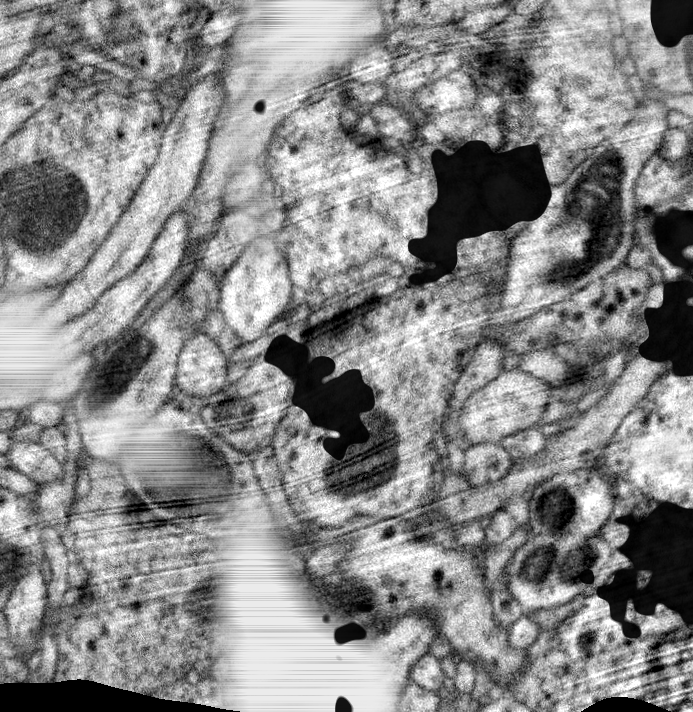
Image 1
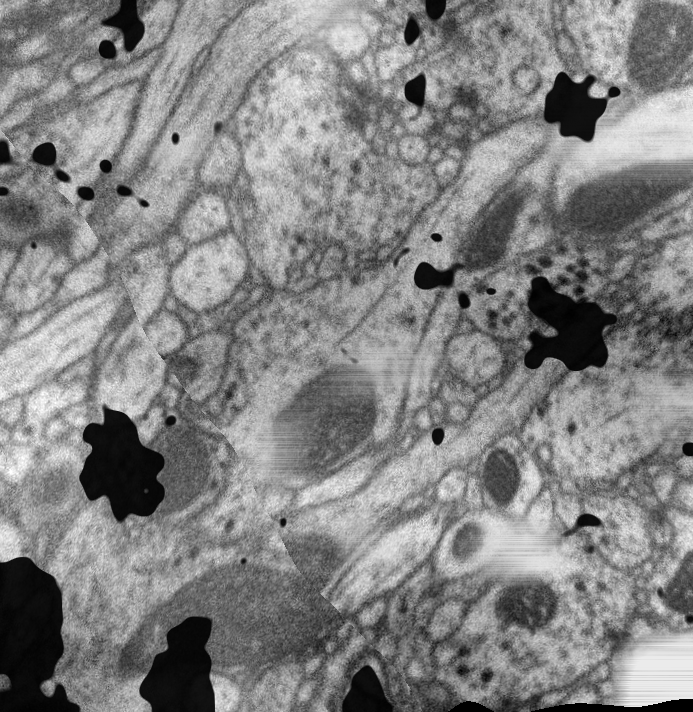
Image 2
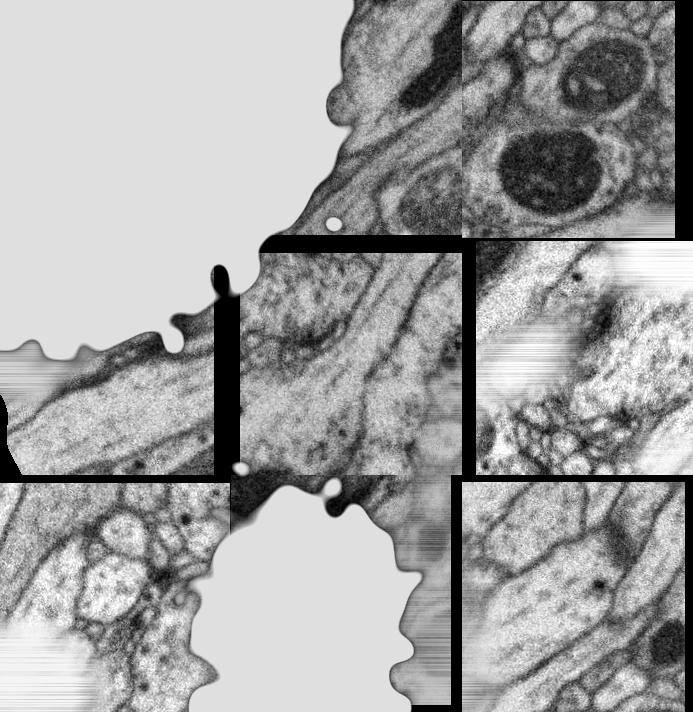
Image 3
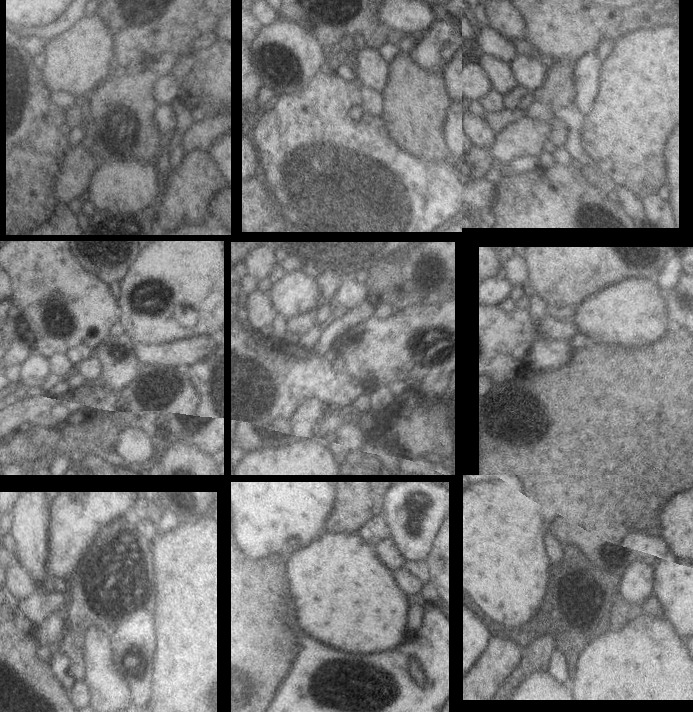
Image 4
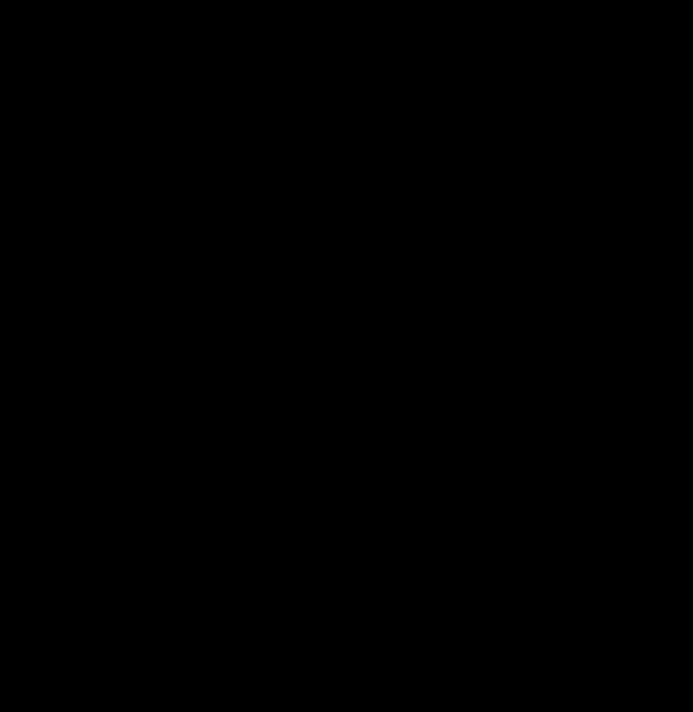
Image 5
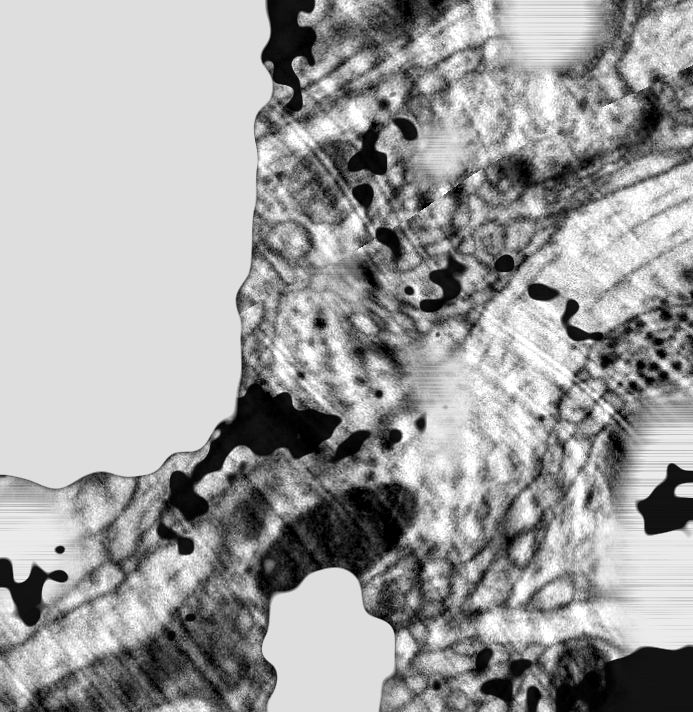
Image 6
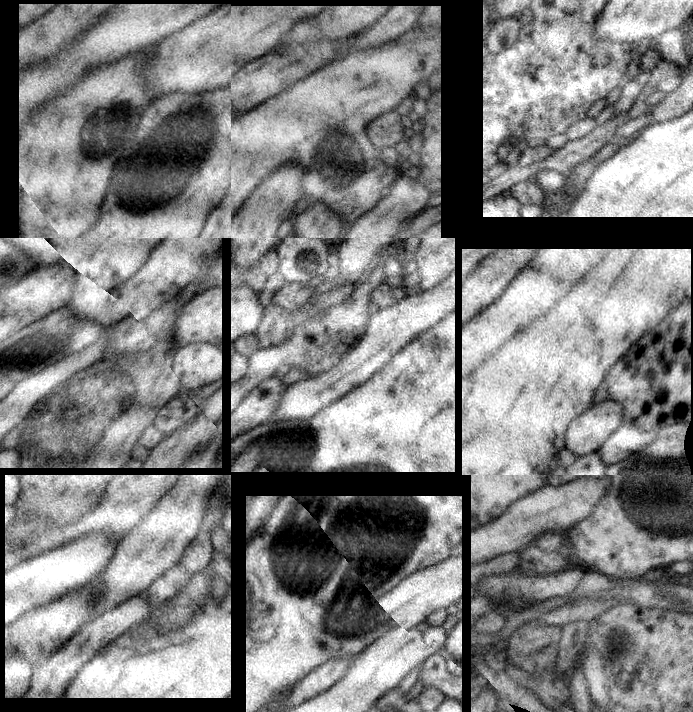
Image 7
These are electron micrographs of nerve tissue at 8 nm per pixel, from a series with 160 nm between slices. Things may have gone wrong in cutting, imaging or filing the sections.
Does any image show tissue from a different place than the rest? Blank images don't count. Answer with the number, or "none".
4

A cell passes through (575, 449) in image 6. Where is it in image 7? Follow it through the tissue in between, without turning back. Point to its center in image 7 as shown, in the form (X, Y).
(589, 469)

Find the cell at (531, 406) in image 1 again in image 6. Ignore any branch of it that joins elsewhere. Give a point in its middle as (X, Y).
(575, 405)

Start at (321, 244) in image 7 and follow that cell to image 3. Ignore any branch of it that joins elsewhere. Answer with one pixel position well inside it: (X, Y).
(123, 533)

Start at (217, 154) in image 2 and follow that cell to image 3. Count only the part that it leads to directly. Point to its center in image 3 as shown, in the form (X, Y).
(145, 493)

